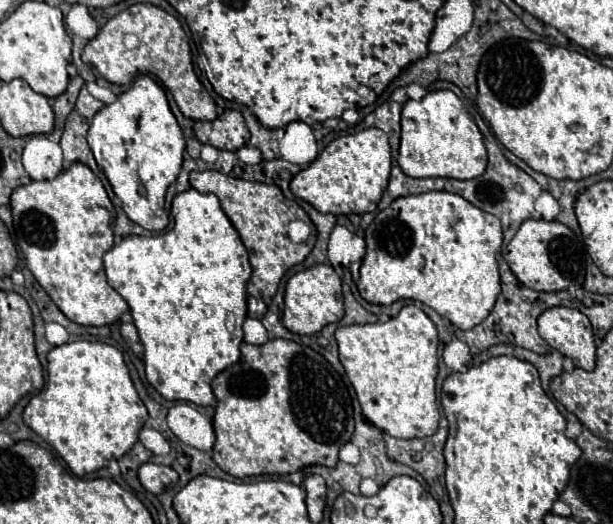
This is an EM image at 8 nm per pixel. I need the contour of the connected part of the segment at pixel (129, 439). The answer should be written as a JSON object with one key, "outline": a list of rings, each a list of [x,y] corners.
{"outline":[[[73,341],[53,347],[47,361],[47,385],[27,403],[23,411],[25,425],[43,437],[77,477],[107,467],[111,459],[121,459],[135,445],[139,429],[147,421],[147,409],[135,391],[121,351],[99,341]]]}

